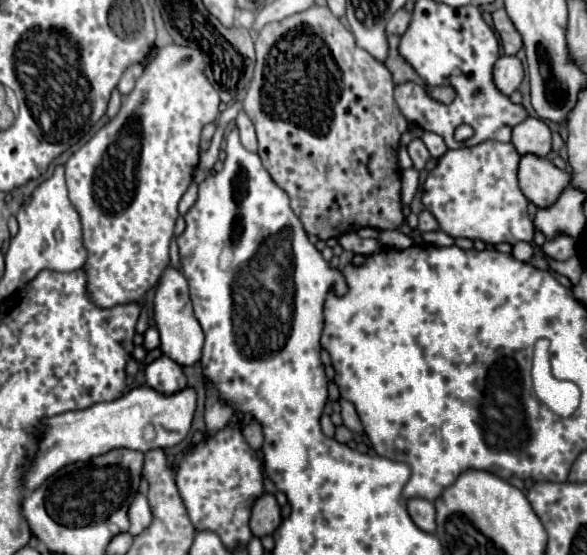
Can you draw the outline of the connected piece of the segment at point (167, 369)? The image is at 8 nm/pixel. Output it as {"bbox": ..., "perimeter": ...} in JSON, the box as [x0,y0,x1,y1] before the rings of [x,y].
{"bbox":[144,355,186,395],"perimeter":[[[160,355],[146,365],[144,377],[146,385],[162,395],[174,395],[174,391],[182,391],[186,387],[186,375],[182,367],[166,355]]]}

